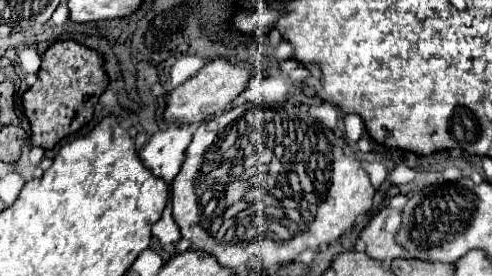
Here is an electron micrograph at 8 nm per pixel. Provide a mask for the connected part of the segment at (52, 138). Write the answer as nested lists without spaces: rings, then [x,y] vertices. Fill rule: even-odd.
[[[57,41],[43,53],[43,63],[37,73],[37,83],[23,93],[25,115],[31,123],[31,145],[51,149],[63,137],[81,129],[91,121],[99,95],[107,89],[109,75],[101,53],[77,43]]]

